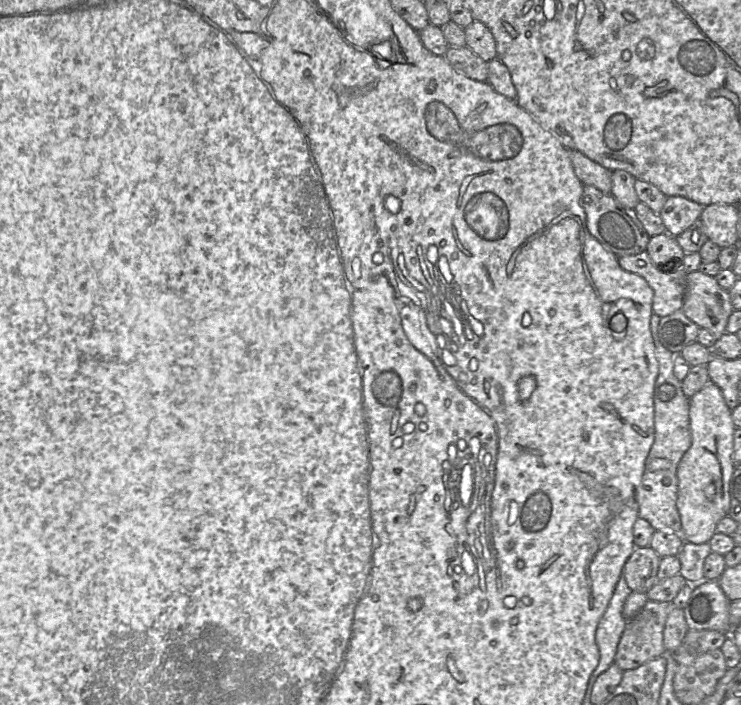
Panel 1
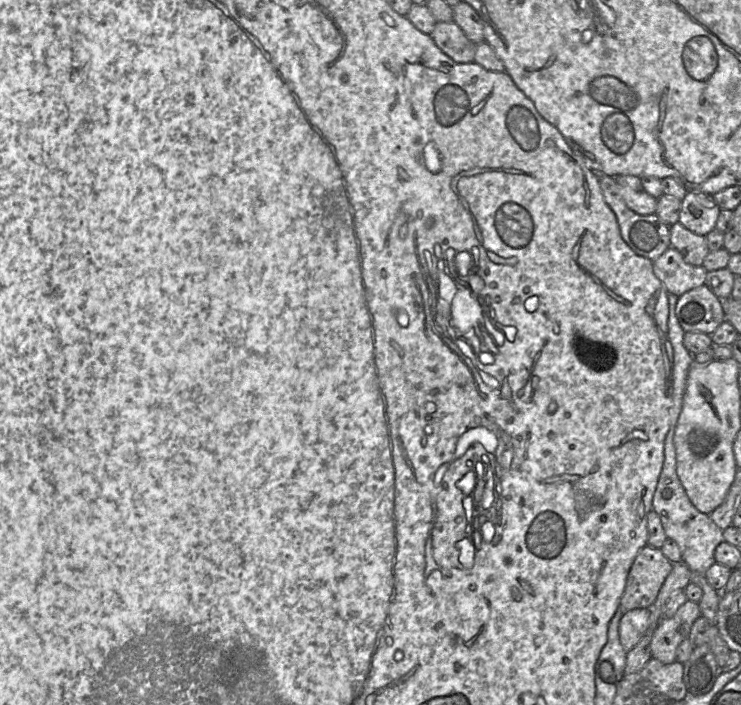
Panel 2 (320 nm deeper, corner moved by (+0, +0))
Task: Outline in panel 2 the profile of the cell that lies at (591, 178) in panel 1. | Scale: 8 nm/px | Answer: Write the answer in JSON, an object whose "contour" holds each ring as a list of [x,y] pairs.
{"contour":[[[621,175],[614,178],[621,186],[624,201],[629,209],[641,215],[655,214],[658,199],[645,191],[640,177]]]}

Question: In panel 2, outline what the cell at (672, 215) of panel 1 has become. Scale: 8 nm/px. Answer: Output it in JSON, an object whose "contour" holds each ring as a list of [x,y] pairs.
{"contour":[[[687,192],[681,200],[678,222],[693,233],[706,236],[715,229],[720,210],[712,195]]]}

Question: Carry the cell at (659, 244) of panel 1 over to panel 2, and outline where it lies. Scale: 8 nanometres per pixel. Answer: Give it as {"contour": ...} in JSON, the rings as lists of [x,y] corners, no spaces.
{"contour":[[[679,222],[670,226],[670,243],[693,266],[701,266],[710,252],[705,236],[691,232]]]}

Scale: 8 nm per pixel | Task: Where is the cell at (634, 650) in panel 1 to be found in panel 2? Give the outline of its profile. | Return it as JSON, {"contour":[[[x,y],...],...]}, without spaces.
{"contour":[[[688,599],[672,617],[664,617],[652,635],[652,658],[664,664],[675,662],[678,645],[689,637],[694,621],[700,616],[702,615],[698,603]]]}

